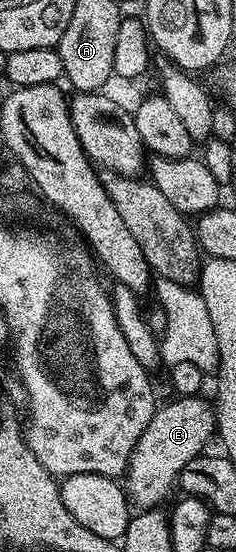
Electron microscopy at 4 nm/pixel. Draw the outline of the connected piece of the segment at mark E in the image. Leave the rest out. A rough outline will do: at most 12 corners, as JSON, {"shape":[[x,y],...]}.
{"shape":[[203,395],[172,398],[128,459],[126,495],[163,505],[218,428]]}

